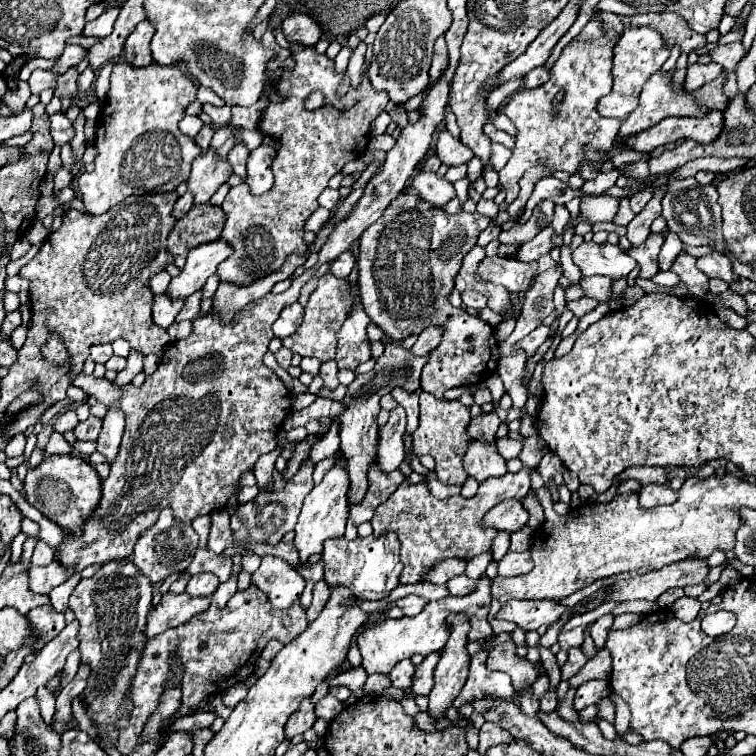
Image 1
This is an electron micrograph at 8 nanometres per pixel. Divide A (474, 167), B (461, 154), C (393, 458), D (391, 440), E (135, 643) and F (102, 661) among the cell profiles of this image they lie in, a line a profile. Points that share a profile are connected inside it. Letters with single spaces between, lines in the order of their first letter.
A
B
C D
E F

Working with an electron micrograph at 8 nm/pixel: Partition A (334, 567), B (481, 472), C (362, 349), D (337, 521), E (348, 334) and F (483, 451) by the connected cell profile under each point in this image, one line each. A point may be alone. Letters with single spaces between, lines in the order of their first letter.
A
B F
C E
D

